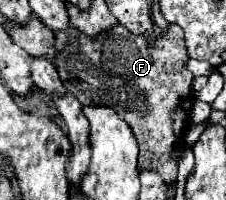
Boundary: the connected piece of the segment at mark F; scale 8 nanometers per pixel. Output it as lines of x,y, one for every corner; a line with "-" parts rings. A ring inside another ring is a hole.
72,24
68,28
54,32
54,66
58,70
58,76
68,92
72,92
80,104
94,104
94,106
110,106
118,112
118,116
130,124
138,146
138,168
152,168
158,170
164,178
164,182
174,182
178,174
178,164
170,158
172,148
176,142
182,140
184,136
184,126
188,124
190,118
190,108
192,108
192,94
190,94
190,82
192,74
186,70
184,62
188,60
186,46
184,46
184,34
182,28
176,24
168,24
168,28
152,38
146,38
144,34
134,34
120,24
112,26
110,30
96,34
96,36
86,36
80,34
80,30

